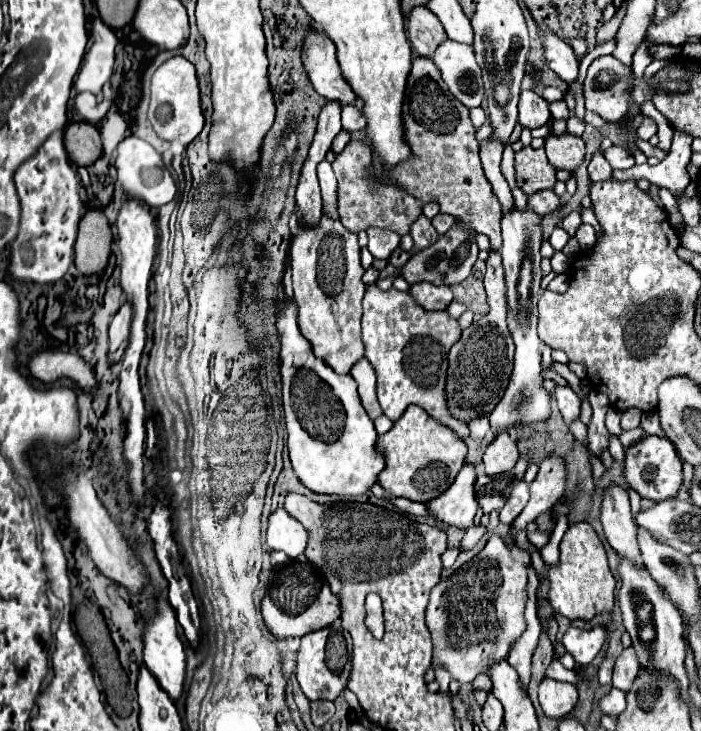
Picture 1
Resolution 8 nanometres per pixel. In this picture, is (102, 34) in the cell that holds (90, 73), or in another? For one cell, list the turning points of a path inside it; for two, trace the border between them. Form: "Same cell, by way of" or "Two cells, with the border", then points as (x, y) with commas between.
Same cell, by way of (100, 54)

